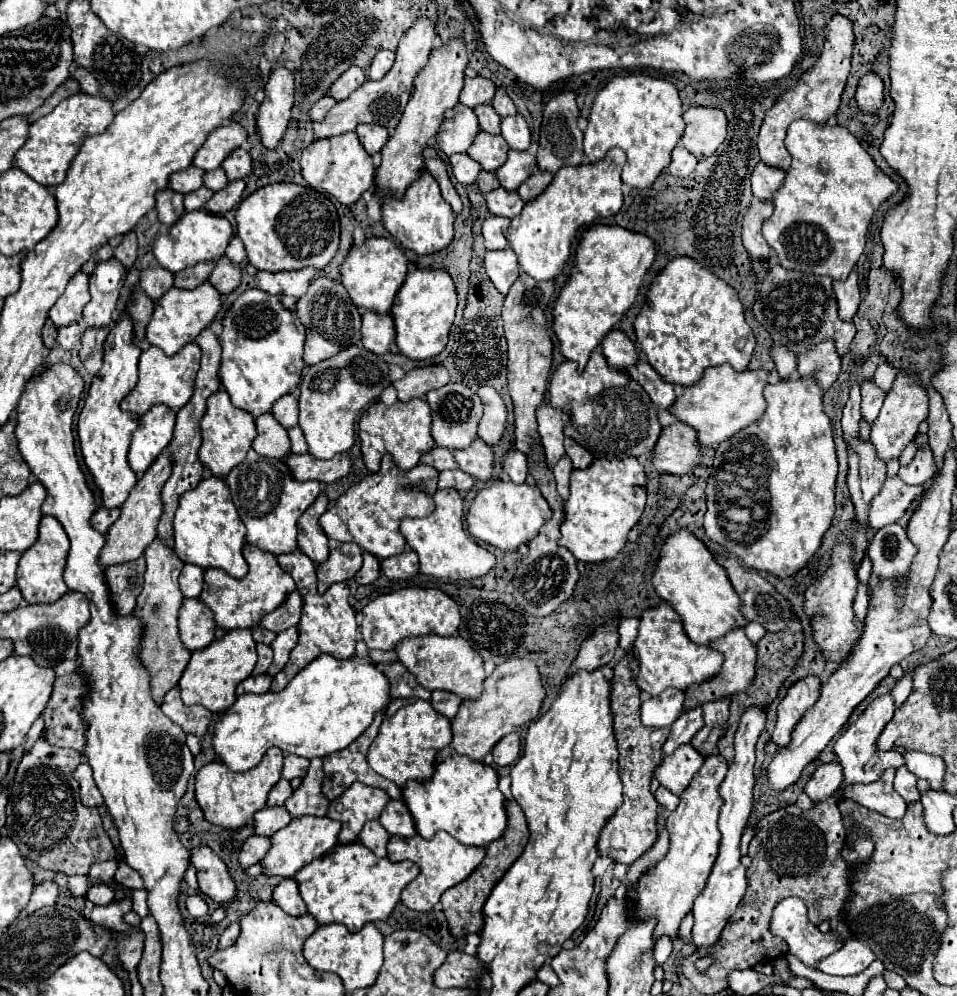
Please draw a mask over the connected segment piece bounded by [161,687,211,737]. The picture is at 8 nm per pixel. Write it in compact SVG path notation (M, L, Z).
M179 687L169 691L163 699L161 711L177 725L183 727L185 733L195 733L197 737L203 737L207 733L207 727L211 725L211 711L207 711L201 705L185 705L179 697Z

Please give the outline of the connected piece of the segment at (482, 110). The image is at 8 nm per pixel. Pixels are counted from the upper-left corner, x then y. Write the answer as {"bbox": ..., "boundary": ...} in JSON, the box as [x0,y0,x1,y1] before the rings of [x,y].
{"bbox":[473,105,501,135],"boundary":[[[481,105],[481,107],[475,107],[473,111],[475,111],[475,115],[479,119],[479,125],[481,125],[483,131],[493,133],[493,135],[501,133],[501,127],[499,127],[501,125],[501,117],[497,115],[497,111],[493,111],[491,105]]]}

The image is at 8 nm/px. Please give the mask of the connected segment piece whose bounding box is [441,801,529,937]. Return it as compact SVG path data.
M505 801L505 811L507 811L507 829L501 835L501 839L487 845L485 859L465 881L447 889L441 895L443 911L445 911L445 917L449 921L449 929L455 937L465 937L469 933L481 931L481 927L483 927L483 905L485 905L491 889L505 875L505 871L511 867L511 863L515 863L515 859L521 855L521 851L525 849L525 845L529 841L527 821L525 821L525 815L523 815L523 809L519 807L519 803L517 801Z

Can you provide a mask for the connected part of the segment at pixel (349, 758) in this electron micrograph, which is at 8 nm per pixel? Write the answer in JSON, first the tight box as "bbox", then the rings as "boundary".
{"bbox":[321,711,403,801],"boundary":[[[383,711],[377,713],[377,719],[373,719],[373,723],[367,727],[367,731],[365,731],[365,735],[361,735],[361,739],[353,741],[345,751],[337,751],[337,755],[325,755],[325,759],[321,759],[321,761],[323,761],[323,773],[325,773],[321,785],[323,785],[323,795],[325,795],[329,801],[341,797],[341,793],[343,793],[345,789],[349,789],[351,783],[355,783],[355,781],[361,781],[361,783],[371,785],[371,787],[381,787],[381,789],[387,791],[387,795],[389,795],[391,799],[403,799],[403,797],[401,797],[401,789],[399,789],[395,783],[389,783],[385,777],[377,775],[377,773],[369,767],[369,763],[367,763],[369,743],[375,739],[381,721],[383,721]]]}

